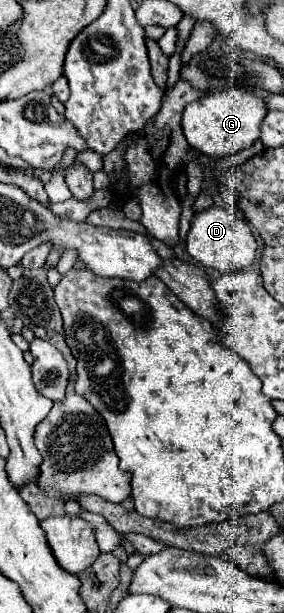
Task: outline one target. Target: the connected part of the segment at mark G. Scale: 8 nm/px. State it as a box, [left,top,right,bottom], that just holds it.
[182,90,268,158]

